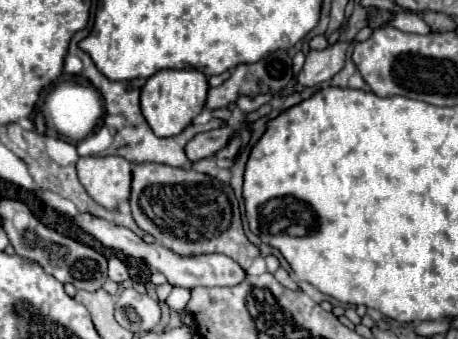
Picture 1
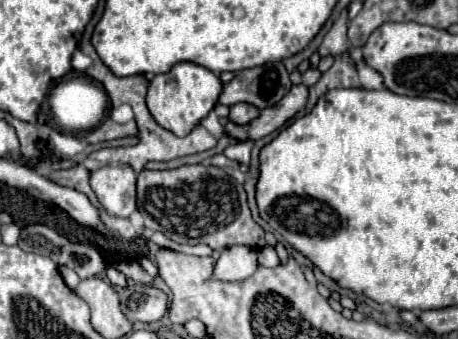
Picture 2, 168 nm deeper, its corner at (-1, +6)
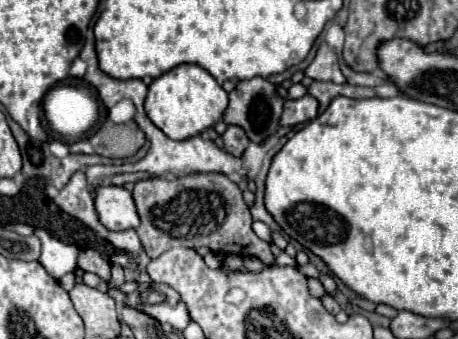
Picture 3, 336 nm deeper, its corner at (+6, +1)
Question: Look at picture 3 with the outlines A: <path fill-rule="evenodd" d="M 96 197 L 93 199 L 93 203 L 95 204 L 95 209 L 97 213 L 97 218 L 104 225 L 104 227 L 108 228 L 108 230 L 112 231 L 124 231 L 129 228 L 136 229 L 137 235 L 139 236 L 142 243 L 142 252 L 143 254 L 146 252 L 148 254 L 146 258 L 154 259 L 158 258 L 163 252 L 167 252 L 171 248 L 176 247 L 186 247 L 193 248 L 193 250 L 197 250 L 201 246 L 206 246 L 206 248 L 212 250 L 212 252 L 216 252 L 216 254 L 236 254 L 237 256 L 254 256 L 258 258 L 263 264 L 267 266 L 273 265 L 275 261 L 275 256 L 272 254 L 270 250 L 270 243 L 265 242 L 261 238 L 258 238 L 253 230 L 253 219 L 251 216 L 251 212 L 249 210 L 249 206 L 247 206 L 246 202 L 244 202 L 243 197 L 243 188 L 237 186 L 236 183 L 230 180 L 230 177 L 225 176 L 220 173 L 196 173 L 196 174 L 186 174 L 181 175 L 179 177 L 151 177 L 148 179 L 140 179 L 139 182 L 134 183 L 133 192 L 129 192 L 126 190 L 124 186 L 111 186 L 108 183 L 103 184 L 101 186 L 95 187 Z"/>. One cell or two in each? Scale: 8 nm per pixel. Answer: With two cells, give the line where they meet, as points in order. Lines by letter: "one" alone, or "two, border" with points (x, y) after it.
A: two, border (133, 192), (132, 198), (139, 217), (136, 229)

